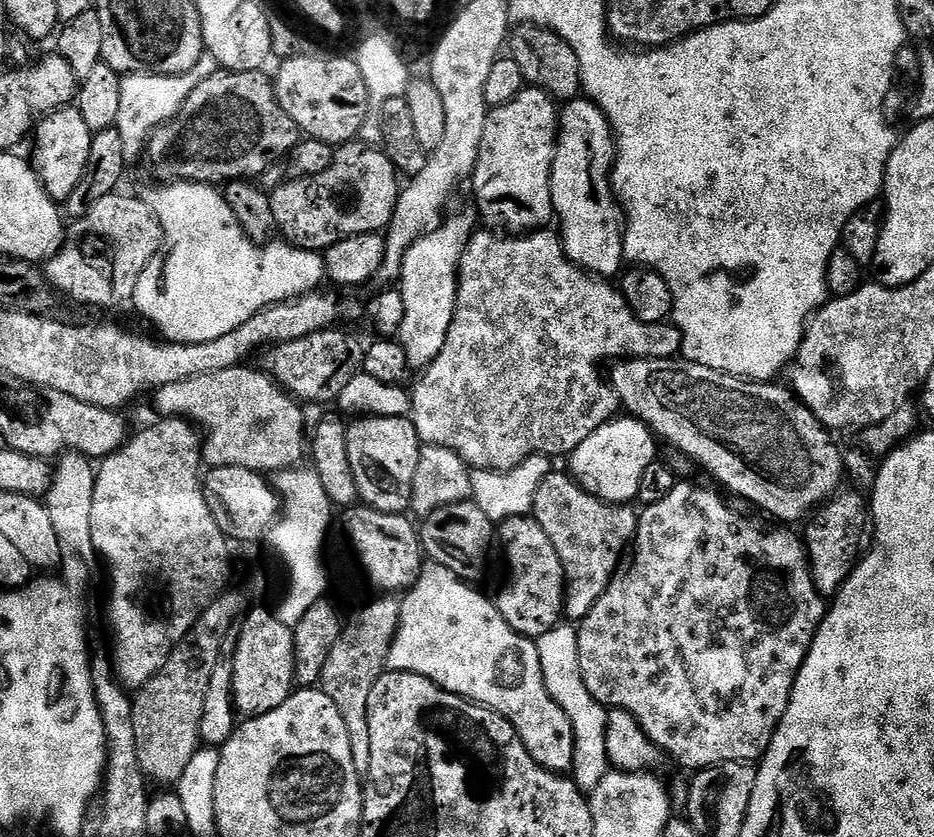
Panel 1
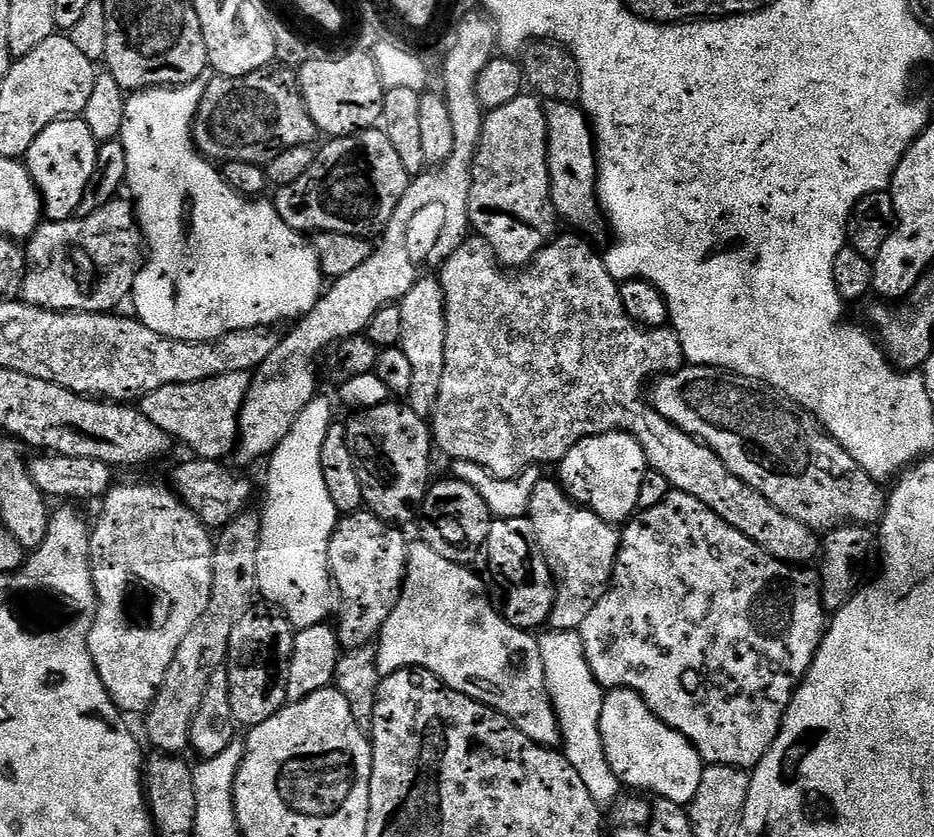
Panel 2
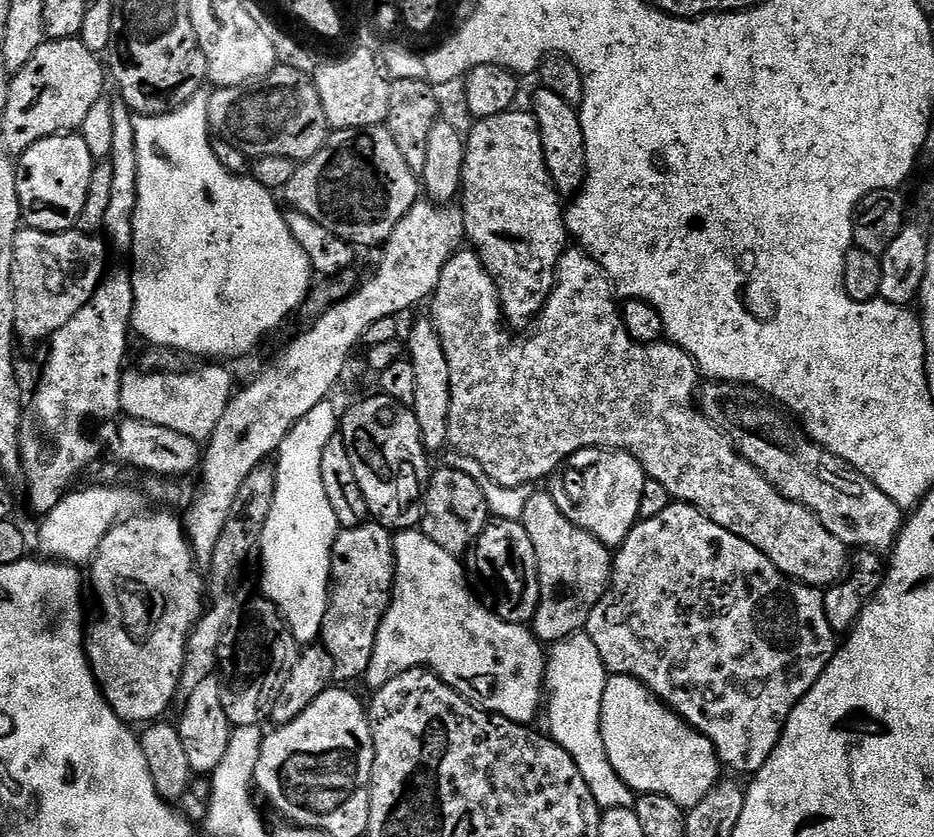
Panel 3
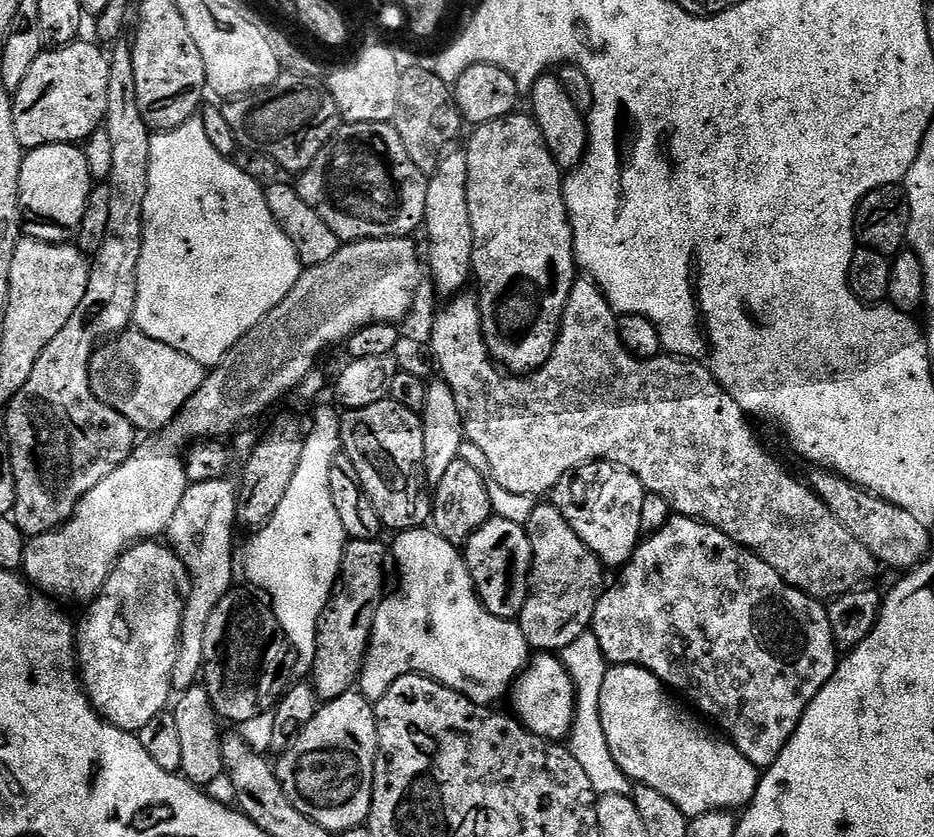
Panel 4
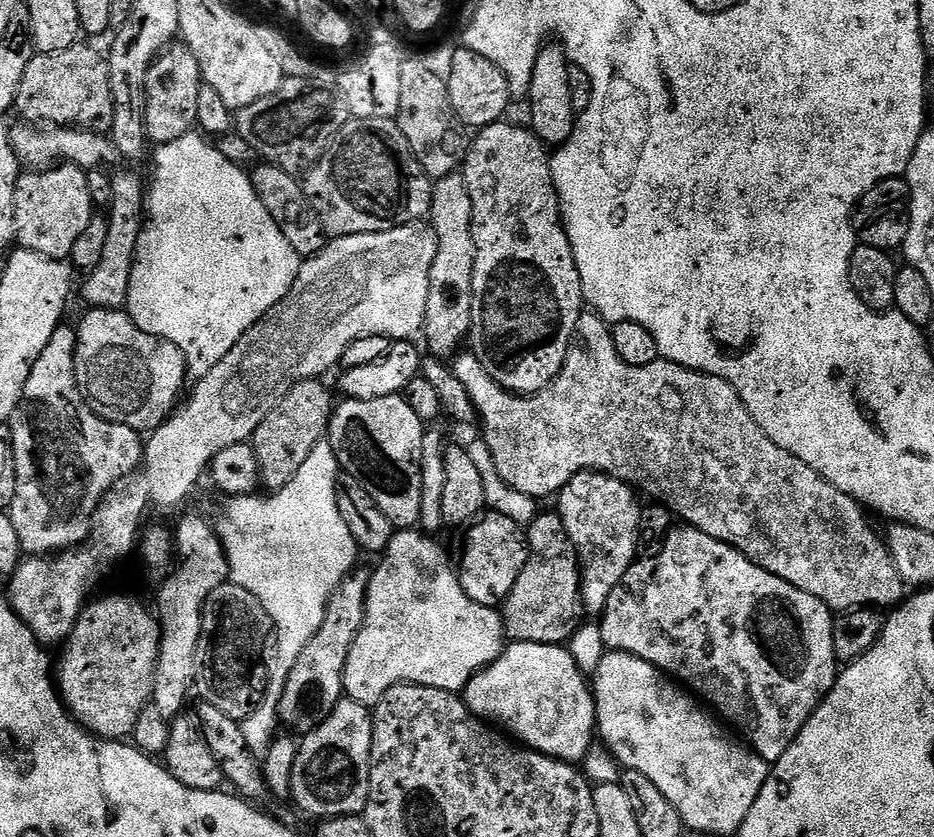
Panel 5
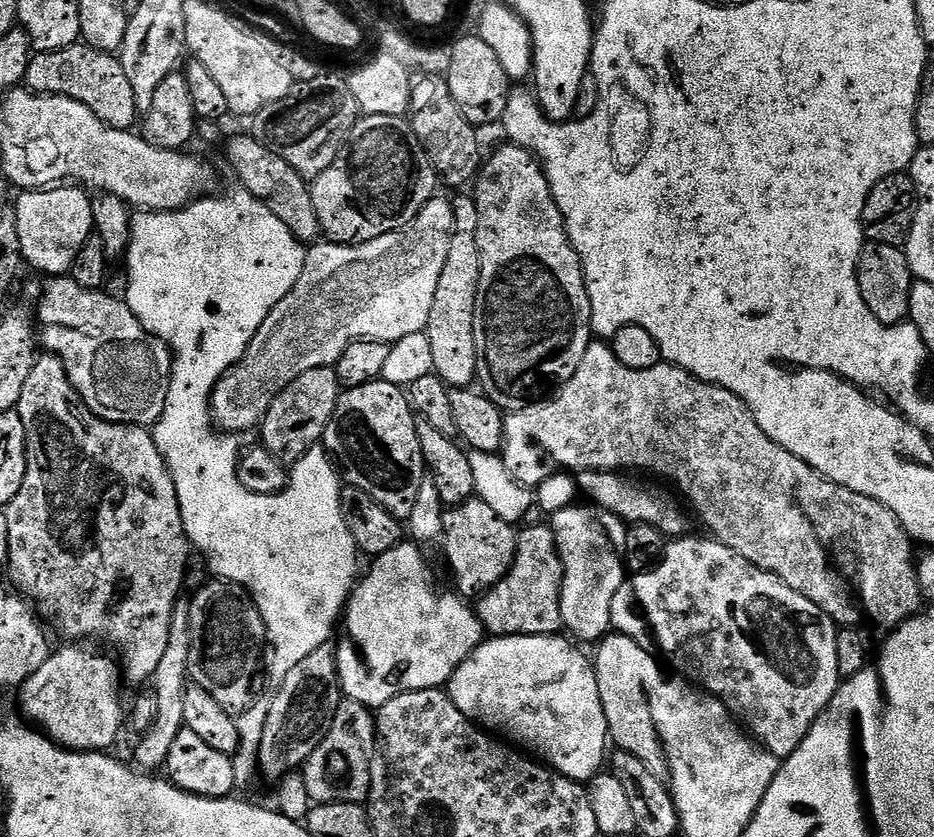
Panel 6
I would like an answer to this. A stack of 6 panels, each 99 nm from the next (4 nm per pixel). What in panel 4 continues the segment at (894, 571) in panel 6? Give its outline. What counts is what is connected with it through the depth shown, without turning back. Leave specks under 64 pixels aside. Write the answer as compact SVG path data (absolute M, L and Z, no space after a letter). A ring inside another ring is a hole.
M577 278L572 284L570 296L566 298L566 310L562 314L560 333L556 339L550 358L542 367L535 372L527 374L509 374L501 370L494 363L492 356L488 353L488 347L484 341L484 335L480 329L480 305L477 297L457 294L447 301L448 304L436 316L432 324L432 344L430 342L430 356L438 369L439 375L450 386L454 398L458 402L458 410L464 419L464 434L467 443L478 446L482 454L486 454L488 472L491 479L502 486L502 490L510 490L510 494L526 494L533 498L544 498L551 493L554 485L560 481L562 474L574 470L578 466L588 464L592 460L609 460L611 464L622 466L630 470L640 479L645 493L653 492L662 498L666 498L668 505L672 507L673 513L681 516L690 516L693 520L703 520L710 527L716 528L722 534L726 534L735 544L741 544L749 552L765 560L782 579L807 596L819 598L828 602L838 596L845 596L848 592L855 592L857 588L867 585L868 580L878 571L876 559L858 542L856 538L840 522L830 514L830 510L820 501L819 496L812 491L807 483L795 480L766 449L760 445L758 437L752 433L748 425L749 419L746 413L734 402L734 398L726 391L720 383L712 377L712 371L705 368L703 364L694 360L685 360L671 354L661 354L649 360L639 360L637 356L631 356L622 346L618 334L618 316L608 304L607 298L602 290L593 280Z

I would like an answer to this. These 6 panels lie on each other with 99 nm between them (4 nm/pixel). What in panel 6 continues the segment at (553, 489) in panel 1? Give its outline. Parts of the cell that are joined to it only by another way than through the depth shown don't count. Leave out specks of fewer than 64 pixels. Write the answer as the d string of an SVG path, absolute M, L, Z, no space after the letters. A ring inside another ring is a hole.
M547 523L533 528L519 529L516 537L516 557L510 570L490 591L475 601L474 611L489 637L494 636L554 636L564 628L560 591L564 581L564 567L556 553L556 534Z

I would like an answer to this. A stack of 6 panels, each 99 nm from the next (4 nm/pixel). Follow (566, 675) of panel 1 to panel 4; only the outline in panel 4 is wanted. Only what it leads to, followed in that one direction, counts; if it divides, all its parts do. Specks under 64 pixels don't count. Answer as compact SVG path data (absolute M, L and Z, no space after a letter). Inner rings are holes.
M591 630L584 632L562 653L564 669L568 671L572 684L576 688L576 718L572 721L572 731L566 737L568 751L578 758L578 766L586 770L586 778L590 778L590 786L597 797L606 794L622 794L631 796L633 781L620 767L610 754L610 742L606 742L606 730L602 730L600 717L600 699L602 698L602 682L609 670L608 659L602 654L602 646L598 646L598 638Z

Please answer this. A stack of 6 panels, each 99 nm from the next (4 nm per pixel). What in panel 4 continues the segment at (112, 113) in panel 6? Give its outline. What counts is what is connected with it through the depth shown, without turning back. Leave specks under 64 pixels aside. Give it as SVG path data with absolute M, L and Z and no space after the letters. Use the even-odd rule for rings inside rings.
M73 42L41 52L38 58L34 58L34 66L30 66L22 86L18 86L18 90L12 96L14 134L18 134L21 148L31 150L47 144L79 145L95 132L101 131L102 125L107 121L106 102L110 98L109 57L105 49L95 43L80 43Z

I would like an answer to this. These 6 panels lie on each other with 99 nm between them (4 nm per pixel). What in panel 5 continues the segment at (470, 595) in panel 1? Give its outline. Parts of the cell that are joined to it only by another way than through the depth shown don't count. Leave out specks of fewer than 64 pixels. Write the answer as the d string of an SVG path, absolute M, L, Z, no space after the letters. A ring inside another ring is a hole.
M400 530L392 537L392 541L388 543L387 548L382 553L380 565L377 566L376 572L371 573L368 582L368 597L366 598L366 614L362 622L362 630L358 630L358 638L354 638L354 646L350 646L350 654L348 655L348 667L344 674L344 686L346 696L349 700L357 700L359 704L365 706L375 706L380 703L380 699L385 696L388 691L399 684L425 684L431 688L438 690L446 690L447 692L463 693L464 687L476 677L484 668L489 668L492 663L505 650L506 633L504 630L504 617L496 608L487 608L478 602L474 602L466 594L466 590L462 590L462 582L460 581L459 571L454 567L454 560L444 553L444 548L440 544L435 544L431 540L431 535L425 534L420 530Z

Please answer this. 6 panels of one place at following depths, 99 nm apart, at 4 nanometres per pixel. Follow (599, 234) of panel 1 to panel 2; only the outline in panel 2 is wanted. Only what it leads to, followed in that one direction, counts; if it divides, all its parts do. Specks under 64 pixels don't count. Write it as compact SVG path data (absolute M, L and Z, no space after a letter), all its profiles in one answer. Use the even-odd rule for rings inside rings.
M549 103L548 117L548 177L552 183L552 204L557 217L569 224L569 229L593 238L605 231L600 199L596 196L596 137L584 115L583 107L576 104Z

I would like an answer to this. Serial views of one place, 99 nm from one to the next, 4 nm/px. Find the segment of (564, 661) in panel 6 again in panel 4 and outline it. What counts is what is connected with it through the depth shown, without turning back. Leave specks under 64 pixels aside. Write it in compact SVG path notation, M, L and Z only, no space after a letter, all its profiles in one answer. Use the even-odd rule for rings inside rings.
M533 655L520 673L511 696L516 703L515 719L534 735L560 742L572 731L572 721L576 718L576 688L559 655Z

